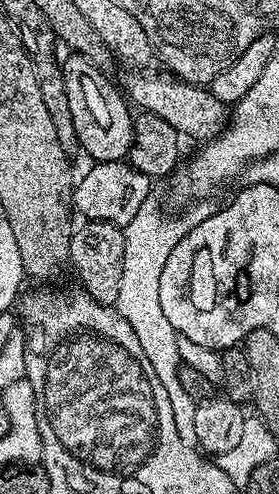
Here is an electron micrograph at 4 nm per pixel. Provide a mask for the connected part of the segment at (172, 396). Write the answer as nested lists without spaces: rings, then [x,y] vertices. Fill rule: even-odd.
[[[148,199],[133,215],[133,219],[125,226],[125,251],[123,252],[123,270],[121,271],[121,283],[117,291],[117,299],[114,303],[115,312],[121,314],[125,323],[133,327],[133,335],[137,335],[137,343],[141,343],[141,351],[145,353],[145,359],[153,367],[157,379],[161,379],[161,387],[165,387],[165,395],[169,397],[169,407],[173,407],[173,423],[177,425],[179,436],[184,439],[194,438],[195,435],[195,406],[197,401],[190,397],[189,393],[181,387],[179,380],[179,352],[177,351],[177,339],[179,334],[175,332],[167,321],[165,311],[161,311],[161,271],[165,267],[165,259],[173,251],[173,247],[184,237],[197,223],[201,223],[213,211],[213,205],[207,199],[199,199],[190,206],[188,213],[175,217],[172,221],[162,221],[159,218],[159,205],[155,199]]]

